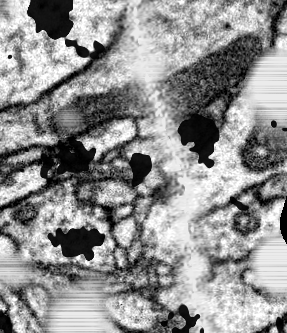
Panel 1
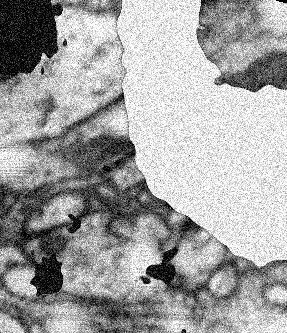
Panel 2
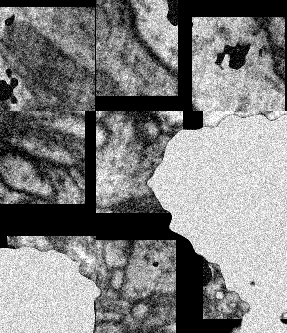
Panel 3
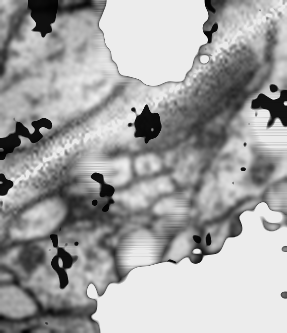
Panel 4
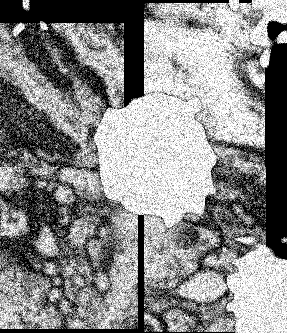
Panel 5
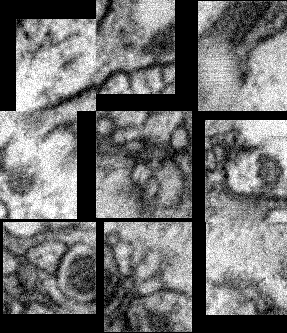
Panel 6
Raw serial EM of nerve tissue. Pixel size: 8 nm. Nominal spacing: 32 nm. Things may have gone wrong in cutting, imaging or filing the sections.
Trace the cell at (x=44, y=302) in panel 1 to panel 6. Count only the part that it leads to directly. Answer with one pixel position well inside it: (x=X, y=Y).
(x=45, y=255)

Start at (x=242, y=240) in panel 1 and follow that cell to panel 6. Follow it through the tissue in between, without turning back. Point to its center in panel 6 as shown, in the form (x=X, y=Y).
(x=279, y=168)

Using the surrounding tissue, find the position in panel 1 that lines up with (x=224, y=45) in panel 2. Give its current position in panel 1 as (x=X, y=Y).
(x=196, y=27)

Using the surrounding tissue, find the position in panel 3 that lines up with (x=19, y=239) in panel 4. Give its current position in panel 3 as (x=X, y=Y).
(x=38, y=191)

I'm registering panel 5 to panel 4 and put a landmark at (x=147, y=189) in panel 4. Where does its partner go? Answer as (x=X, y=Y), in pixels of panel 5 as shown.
(x=82, y=179)

